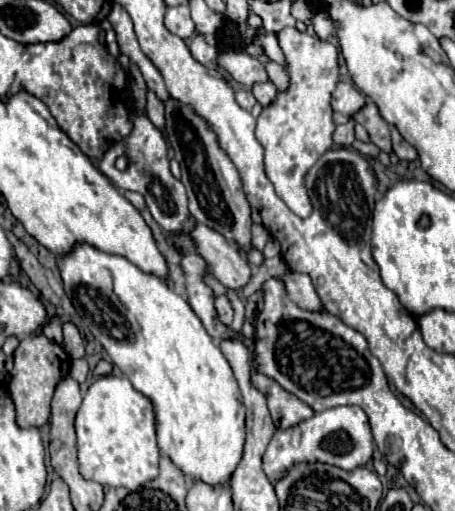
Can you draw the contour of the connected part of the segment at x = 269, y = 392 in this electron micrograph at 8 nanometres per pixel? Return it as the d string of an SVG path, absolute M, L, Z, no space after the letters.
M242 334L242 342L250 350L250 382L254 388L258 388L266 396L268 410L272 414L276 428L286 430L286 428L292 428L298 422L310 418L314 414L314 410L310 406L304 406L304 402L300 402L300 398L292 398L292 394L288 394L278 382L272 382L272 378L268 378L266 374L260 374L256 370L256 358L252 354L252 338L246 338Z

